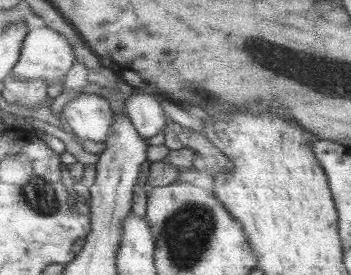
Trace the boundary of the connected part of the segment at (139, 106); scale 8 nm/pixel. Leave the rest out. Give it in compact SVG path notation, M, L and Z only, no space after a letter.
M135 94L131 95L126 102L126 110L138 131L147 138L157 136L168 128L170 117L159 98L154 94Z

